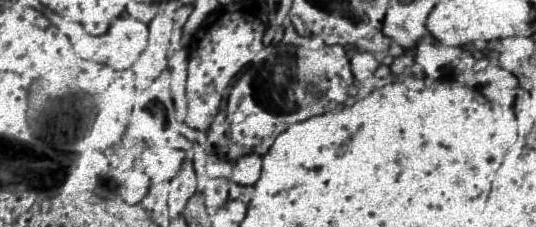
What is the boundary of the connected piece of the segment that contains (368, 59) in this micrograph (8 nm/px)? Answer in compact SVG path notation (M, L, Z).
M355 52L349 62L351 62L353 76L355 76L359 82L367 80L367 78L375 72L375 68L379 66L377 58L375 58L371 52Z

